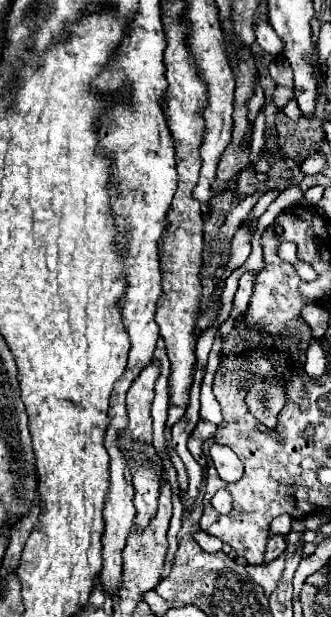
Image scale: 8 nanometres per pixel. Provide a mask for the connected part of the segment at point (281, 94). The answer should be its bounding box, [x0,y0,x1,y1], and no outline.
[273,86,293,110]

